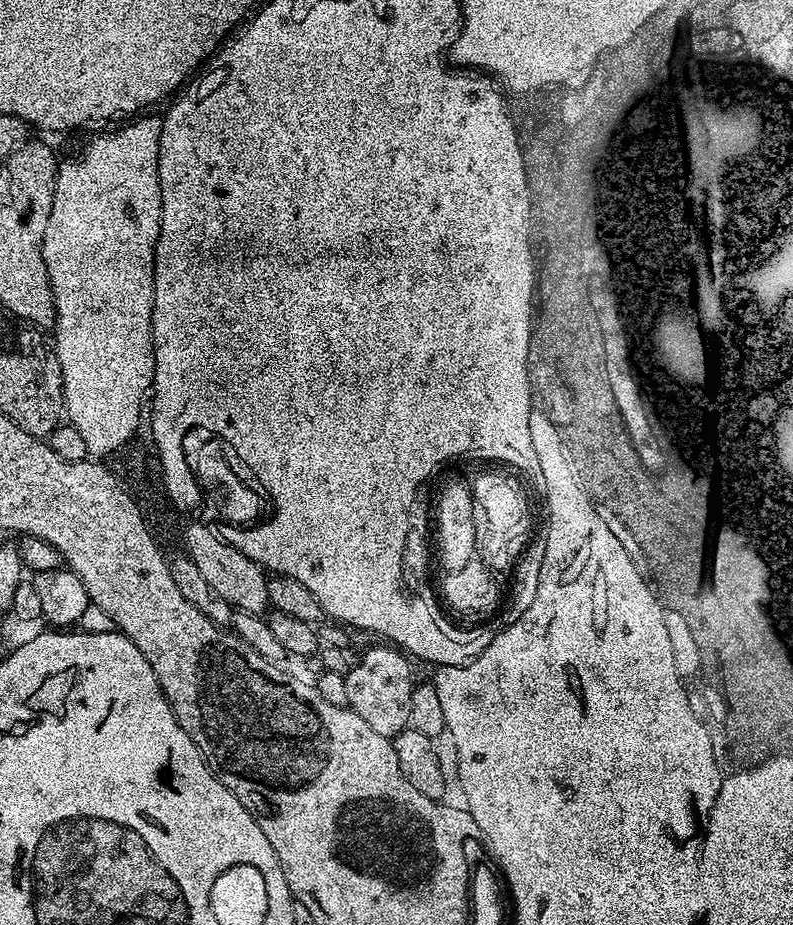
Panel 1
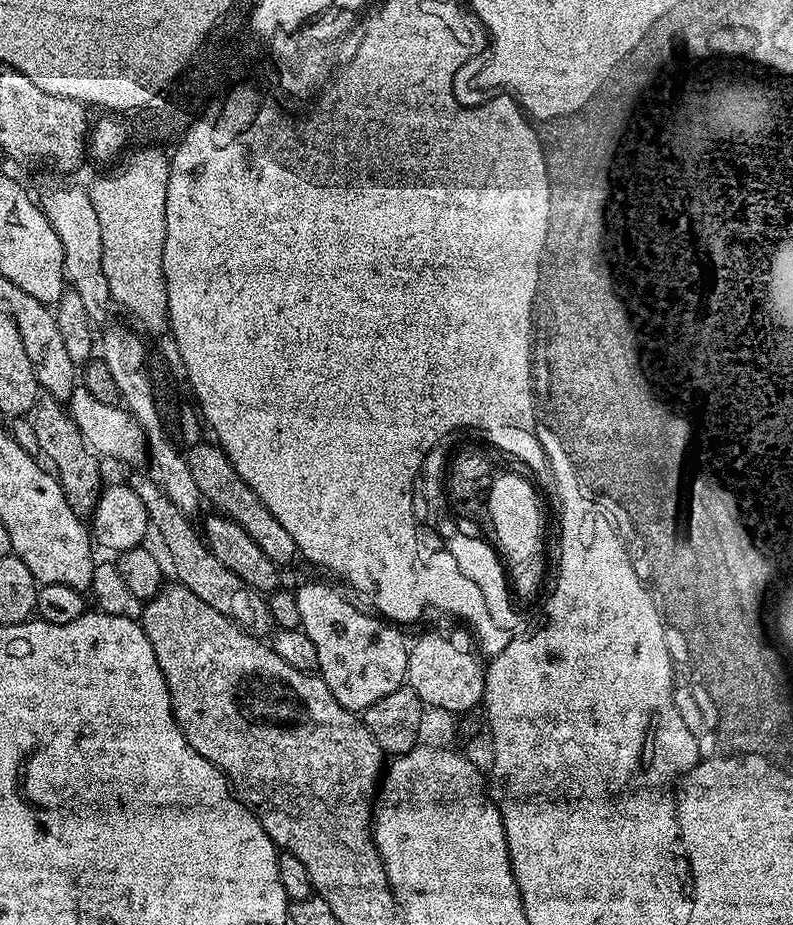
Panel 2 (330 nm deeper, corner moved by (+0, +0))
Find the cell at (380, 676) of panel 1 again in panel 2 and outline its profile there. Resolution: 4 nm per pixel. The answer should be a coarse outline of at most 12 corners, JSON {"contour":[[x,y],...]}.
{"contour":[[328,584],[294,593],[318,675],[357,714],[405,687],[409,641]]}

